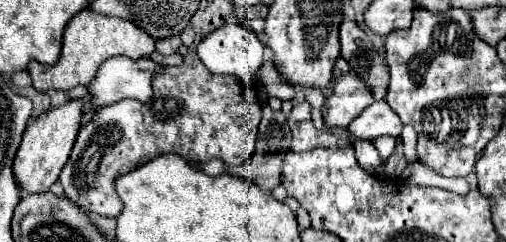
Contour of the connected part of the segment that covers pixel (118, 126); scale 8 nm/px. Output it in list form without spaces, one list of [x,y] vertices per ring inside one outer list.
[[[191,51],[183,65],[163,67],[163,71],[155,75],[153,97],[145,105],[135,99],[123,99],[99,109],[93,119],[79,129],[59,181],[65,195],[77,207],[95,215],[117,217],[123,203],[113,189],[113,181],[119,175],[165,153],[177,153],[197,165],[215,157],[223,159],[229,167],[243,165],[255,151],[259,121],[259,101],[245,97],[235,77],[207,71],[197,53]]]

